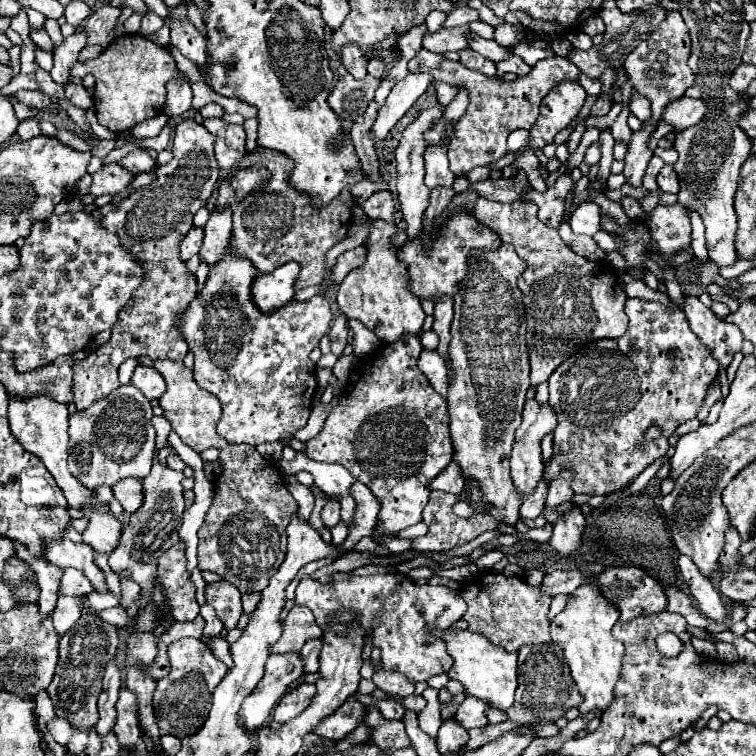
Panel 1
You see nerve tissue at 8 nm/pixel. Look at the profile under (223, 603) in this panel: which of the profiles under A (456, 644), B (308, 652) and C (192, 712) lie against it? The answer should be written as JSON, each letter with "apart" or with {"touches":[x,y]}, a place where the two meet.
{"A":"apart","B":"apart","C":"apart"}

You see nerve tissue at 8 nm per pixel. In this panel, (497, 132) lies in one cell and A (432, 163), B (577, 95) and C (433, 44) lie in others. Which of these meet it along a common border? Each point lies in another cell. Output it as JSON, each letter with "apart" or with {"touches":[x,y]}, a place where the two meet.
{"A":{"touches":[448,160]},"B":{"touches":[547,94]},"C":{"touches":[431,51]}}

